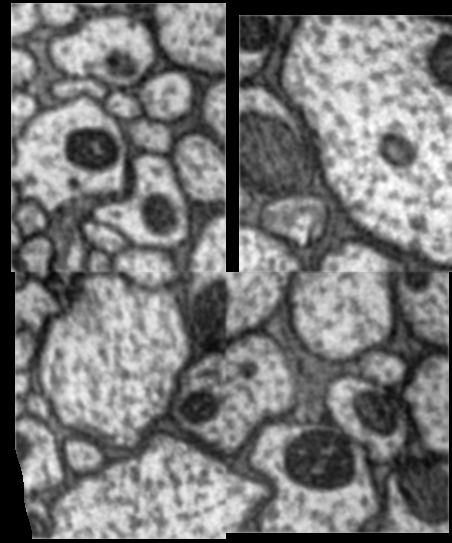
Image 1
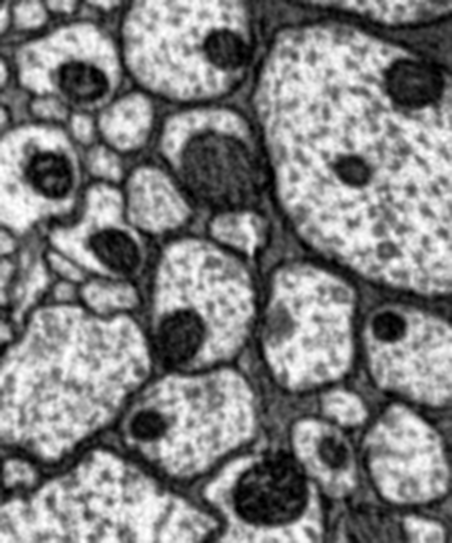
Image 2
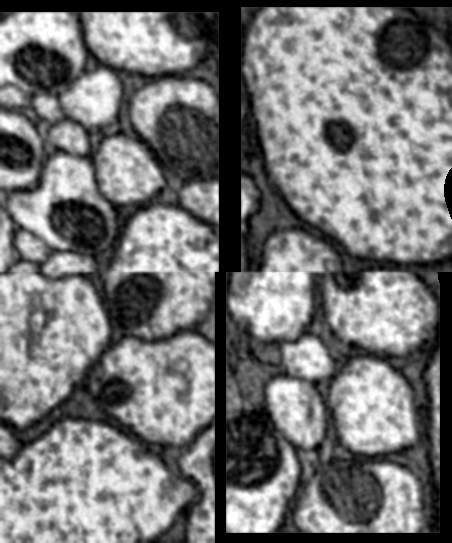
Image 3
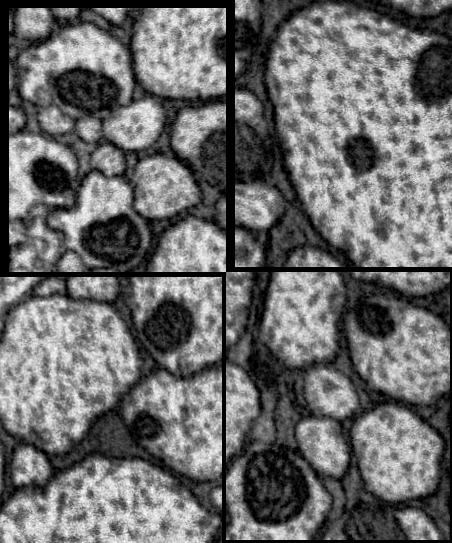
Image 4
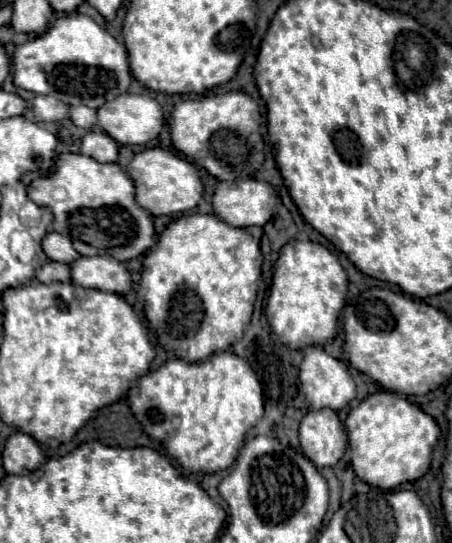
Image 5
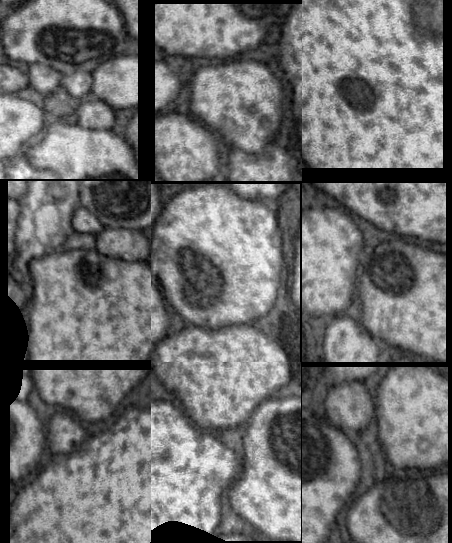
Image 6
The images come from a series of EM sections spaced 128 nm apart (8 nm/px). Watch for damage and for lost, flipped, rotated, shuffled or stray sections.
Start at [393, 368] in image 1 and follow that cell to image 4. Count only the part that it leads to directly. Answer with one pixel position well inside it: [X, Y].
[328, 391]

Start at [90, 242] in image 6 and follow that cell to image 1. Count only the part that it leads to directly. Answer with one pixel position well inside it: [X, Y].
[100, 265]

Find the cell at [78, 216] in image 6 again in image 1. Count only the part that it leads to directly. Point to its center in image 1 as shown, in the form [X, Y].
[101, 237]

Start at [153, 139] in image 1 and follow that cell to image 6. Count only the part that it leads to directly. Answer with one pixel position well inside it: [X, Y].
[93, 115]

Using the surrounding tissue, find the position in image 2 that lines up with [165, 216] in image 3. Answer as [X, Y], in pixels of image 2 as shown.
[196, 241]

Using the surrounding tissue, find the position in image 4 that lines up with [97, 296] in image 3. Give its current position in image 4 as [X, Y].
[123, 327]

